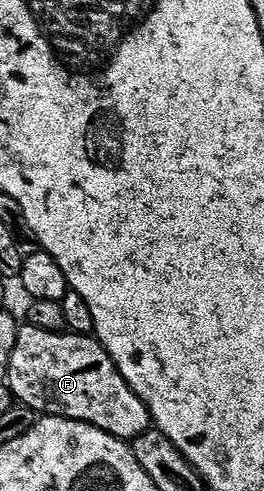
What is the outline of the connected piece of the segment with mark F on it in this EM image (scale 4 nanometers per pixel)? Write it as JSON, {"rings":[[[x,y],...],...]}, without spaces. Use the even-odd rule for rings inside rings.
{"rings":[[[51,329],[51,339],[59,339],[59,355],[51,355],[51,343],[39,339],[39,413],[85,421],[103,431],[103,411],[107,411],[111,419],[119,419],[115,427],[123,427],[123,431],[111,435],[124,441],[133,440],[148,430],[147,406],[129,389],[121,373],[116,373],[115,379],[103,375],[103,354],[107,350],[98,339],[66,329]],[[95,351],[99,351],[99,355],[95,355]],[[55,359],[59,359],[59,363],[55,363]]]}

